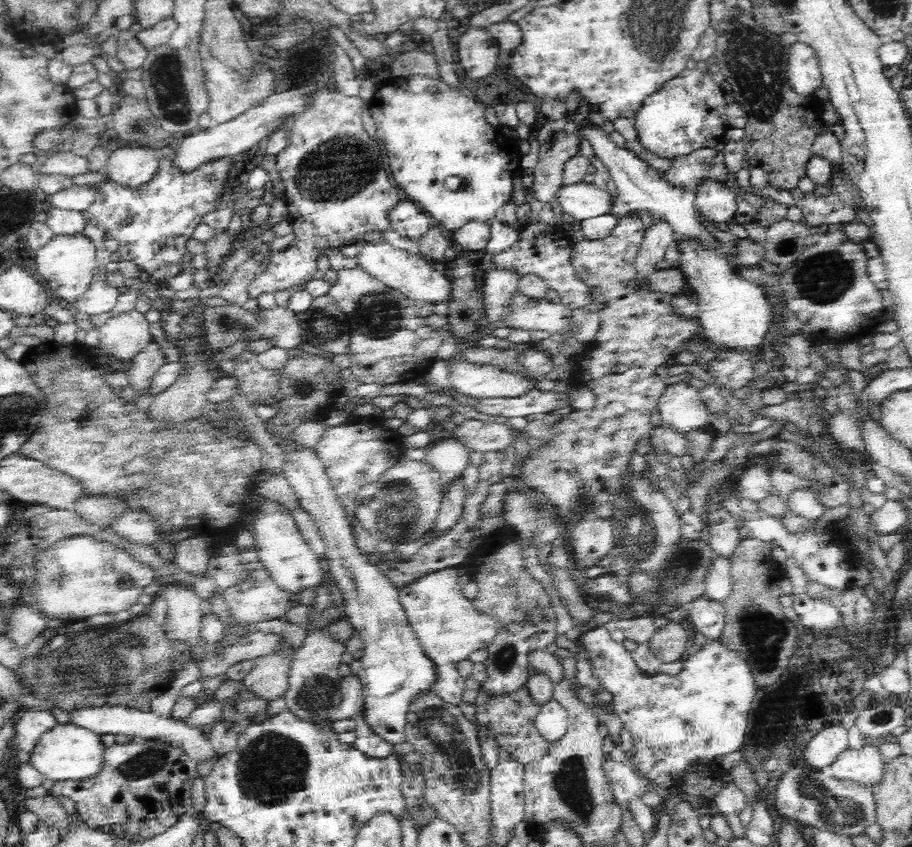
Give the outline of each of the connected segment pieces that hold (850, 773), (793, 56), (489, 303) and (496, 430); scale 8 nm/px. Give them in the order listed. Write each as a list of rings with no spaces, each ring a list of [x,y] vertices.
[[[866,744],[860,750],[848,749],[827,769],[837,781],[872,787],[881,782],[885,761],[878,745]]]
[[[797,41],[790,47],[788,84],[794,92],[804,96],[814,96],[814,92],[823,86],[822,72],[816,51]]]
[[[486,268],[484,303],[488,321],[498,321],[505,312],[505,305],[517,294],[521,275],[512,269]]]
[[[466,419],[454,431],[458,439],[469,451],[500,452],[514,442],[514,432],[506,424]]]

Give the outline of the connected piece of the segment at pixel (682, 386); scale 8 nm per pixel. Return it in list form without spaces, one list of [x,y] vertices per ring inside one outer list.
[[[685,381],[668,385],[661,394],[656,411],[662,417],[662,426],[687,433],[709,425],[708,408],[702,403],[698,389]]]

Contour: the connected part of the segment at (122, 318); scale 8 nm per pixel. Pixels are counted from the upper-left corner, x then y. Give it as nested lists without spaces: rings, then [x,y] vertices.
[[[136,310],[112,316],[104,325],[96,327],[100,333],[99,347],[127,364],[154,341],[150,323],[145,314]]]

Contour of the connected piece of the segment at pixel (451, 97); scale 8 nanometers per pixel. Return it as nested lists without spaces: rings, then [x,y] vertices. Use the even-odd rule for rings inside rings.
[[[384,74],[384,83],[376,89],[372,100],[367,102],[367,106],[371,111],[371,116],[375,122],[376,132],[375,138],[382,140],[384,146],[386,146],[387,157],[389,158],[389,166],[392,173],[392,178],[396,181],[397,186],[406,192],[410,196],[410,200],[418,202],[424,212],[427,213],[434,223],[440,227],[447,228],[448,230],[458,230],[464,224],[472,221],[492,223],[496,220],[495,216],[499,210],[510,201],[512,197],[512,186],[514,186],[514,174],[516,172],[522,172],[520,166],[520,159],[522,156],[518,151],[519,138],[513,135],[507,135],[500,132],[498,129],[493,127],[490,123],[484,119],[484,107],[482,104],[478,104],[476,100],[472,100],[470,96],[462,96],[459,90],[451,88],[449,85],[444,84],[440,79],[432,79],[426,76],[410,76],[406,78],[394,78],[388,74]],[[450,176],[458,176],[460,178],[459,188],[457,190],[448,190],[446,188],[446,180]]]

